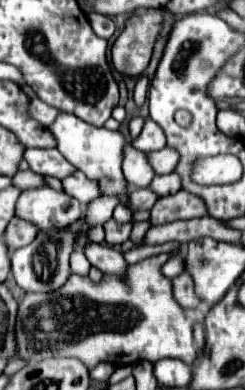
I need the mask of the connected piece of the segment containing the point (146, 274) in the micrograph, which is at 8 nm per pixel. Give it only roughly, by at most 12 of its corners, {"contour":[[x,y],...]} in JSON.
{"contour":[[130,266],[130,288],[72,274],[26,294],[18,356],[122,366],[194,364],[194,324],[158,272]]}

